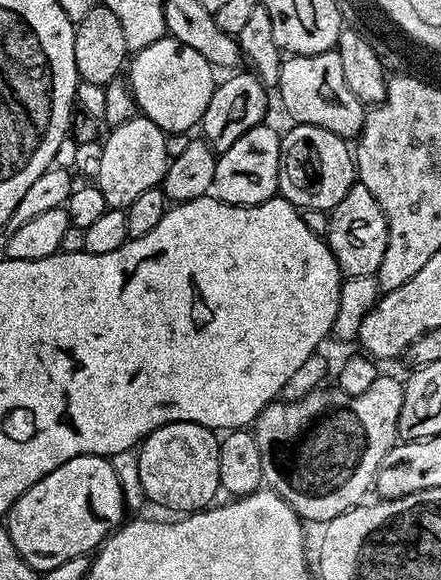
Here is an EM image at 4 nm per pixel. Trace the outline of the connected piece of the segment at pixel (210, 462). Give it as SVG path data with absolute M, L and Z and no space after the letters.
M169 423L146 436L136 454L147 500L170 511L198 513L209 508L220 495L219 442L211 428L199 423Z

